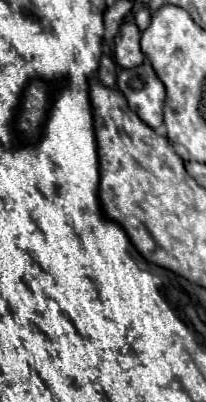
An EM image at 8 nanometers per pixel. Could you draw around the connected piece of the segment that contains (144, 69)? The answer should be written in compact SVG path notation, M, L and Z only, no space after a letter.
M147 60L137 68L121 70L117 76L117 86L125 94L129 108L135 110L147 126L159 128L163 124L165 86Z

